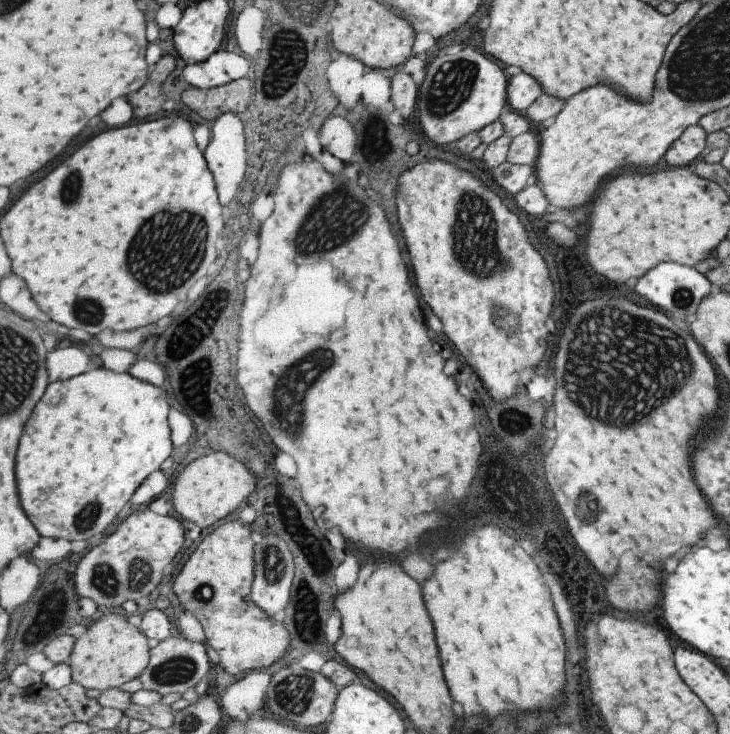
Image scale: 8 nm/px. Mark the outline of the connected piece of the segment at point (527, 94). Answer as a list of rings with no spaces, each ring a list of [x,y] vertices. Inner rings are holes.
[[[521,70],[510,76],[508,102],[515,112],[523,114],[543,93],[542,86],[533,76]]]

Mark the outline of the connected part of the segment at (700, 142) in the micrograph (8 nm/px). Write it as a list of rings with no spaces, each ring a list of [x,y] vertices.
[[[689,125],[664,154],[671,167],[689,167],[706,144],[706,132],[697,125]]]

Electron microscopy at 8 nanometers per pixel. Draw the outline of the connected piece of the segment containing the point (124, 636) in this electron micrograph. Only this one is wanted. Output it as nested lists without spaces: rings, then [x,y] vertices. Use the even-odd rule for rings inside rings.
[[[103,615],[76,640],[69,660],[73,680],[86,689],[95,688],[103,692],[118,689],[133,678],[140,678],[149,666],[152,644],[140,627],[132,625],[123,616]]]

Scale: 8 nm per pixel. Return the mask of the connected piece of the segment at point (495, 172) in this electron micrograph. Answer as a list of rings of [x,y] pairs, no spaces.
[[[505,161],[491,171],[495,182],[509,194],[519,194],[526,186],[537,182],[536,170],[529,165],[514,165]]]

